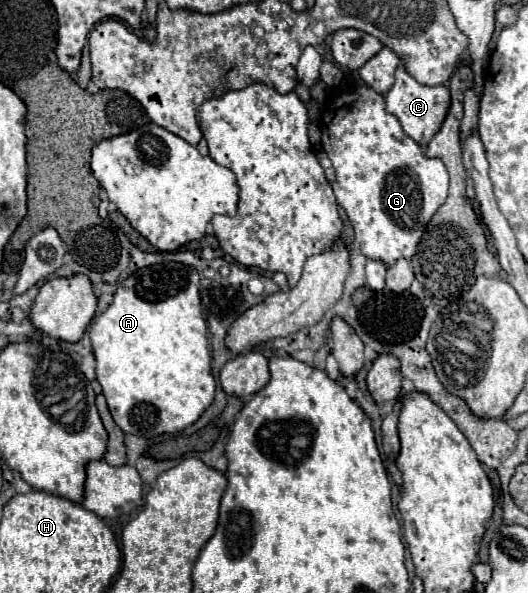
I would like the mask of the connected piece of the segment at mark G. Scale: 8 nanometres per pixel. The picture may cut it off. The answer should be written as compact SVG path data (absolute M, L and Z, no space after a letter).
M367 86L335 96L329 104L329 112L333 114L323 114L321 142L335 168L337 178L333 182L333 192L337 204L347 212L359 250L367 258L381 260L385 266L393 266L399 258L409 260L417 252L427 222L447 200L447 168L439 158L427 158L421 152L419 144L403 132L399 120L385 110L385 98Z

